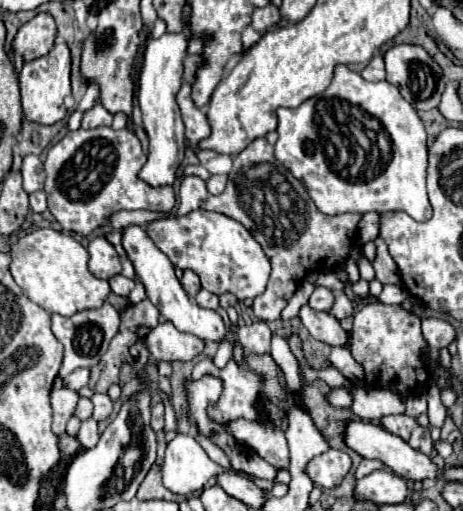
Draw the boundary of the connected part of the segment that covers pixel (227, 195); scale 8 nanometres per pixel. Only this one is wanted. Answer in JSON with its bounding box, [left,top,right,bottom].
[177,139,359,321]

